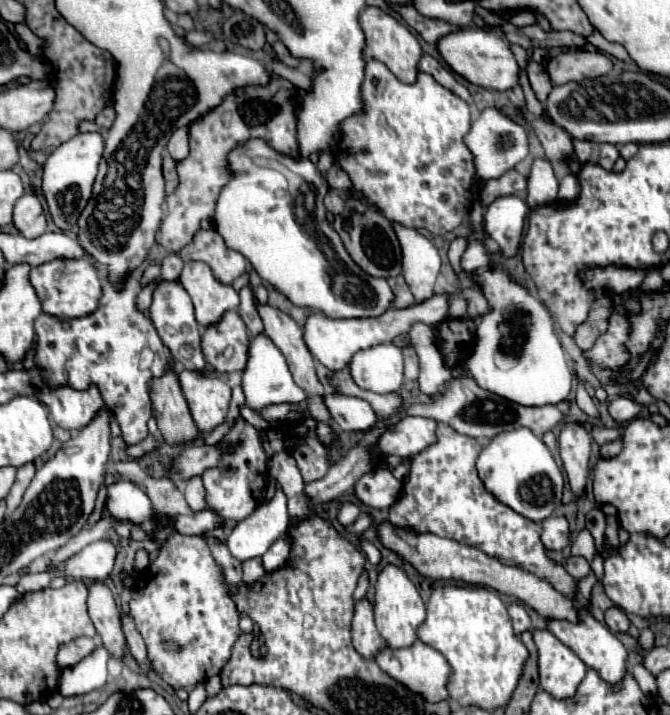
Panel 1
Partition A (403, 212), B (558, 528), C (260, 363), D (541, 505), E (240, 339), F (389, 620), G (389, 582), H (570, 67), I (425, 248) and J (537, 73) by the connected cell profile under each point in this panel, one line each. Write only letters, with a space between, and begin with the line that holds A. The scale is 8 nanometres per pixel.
A
B
C
D
E
F G
H
I
J

